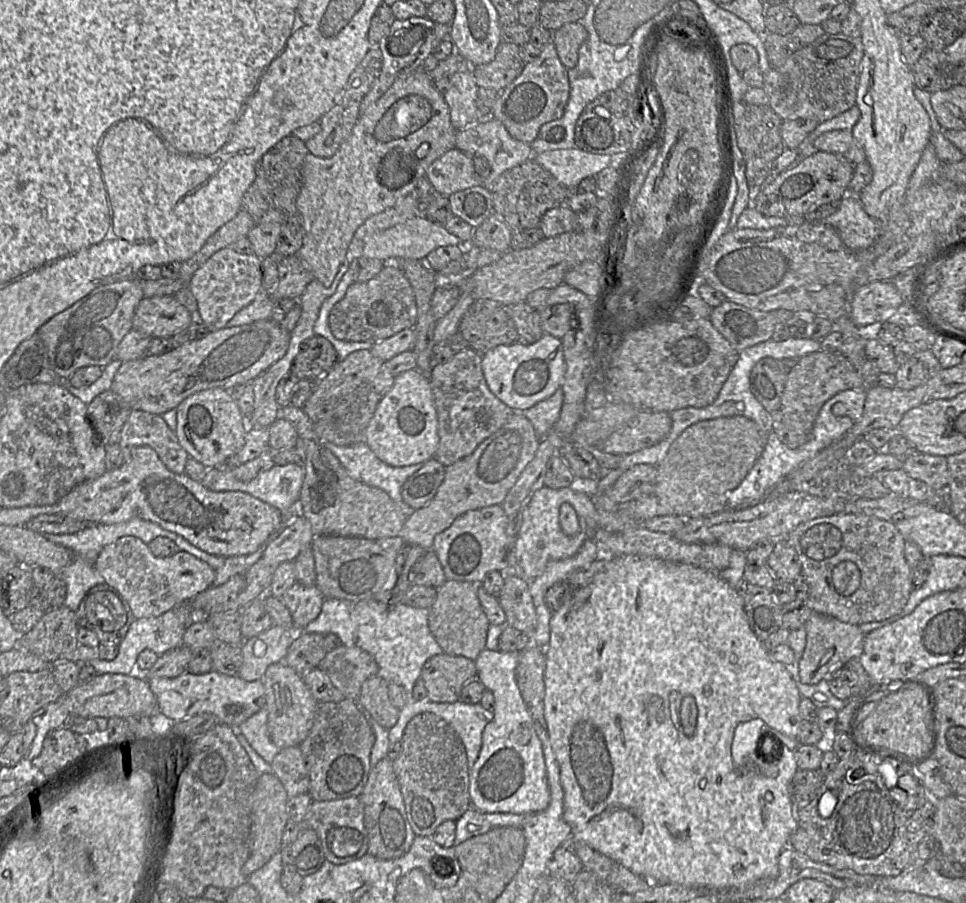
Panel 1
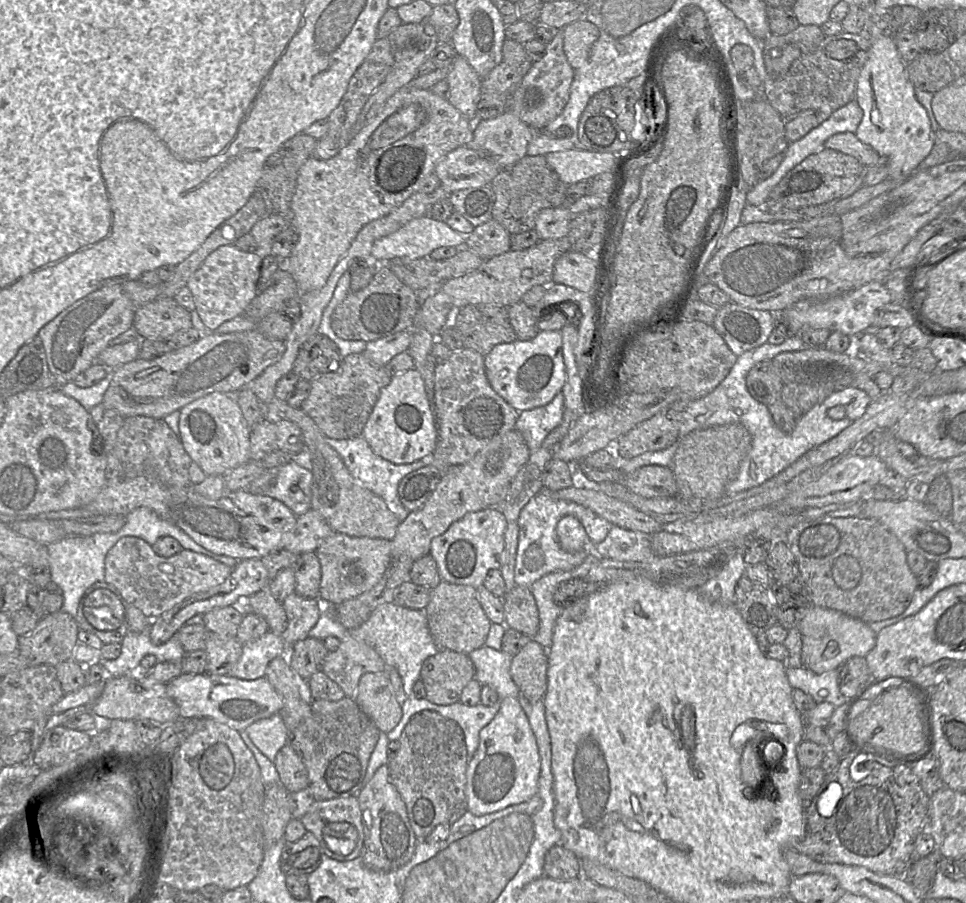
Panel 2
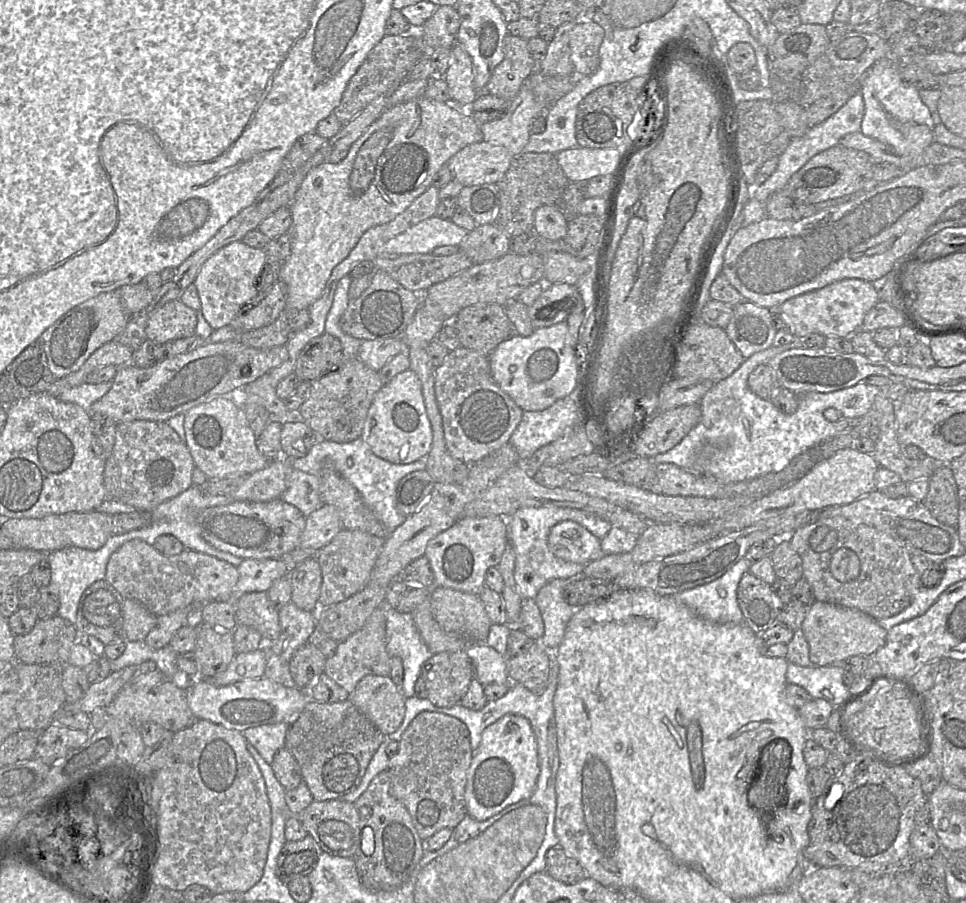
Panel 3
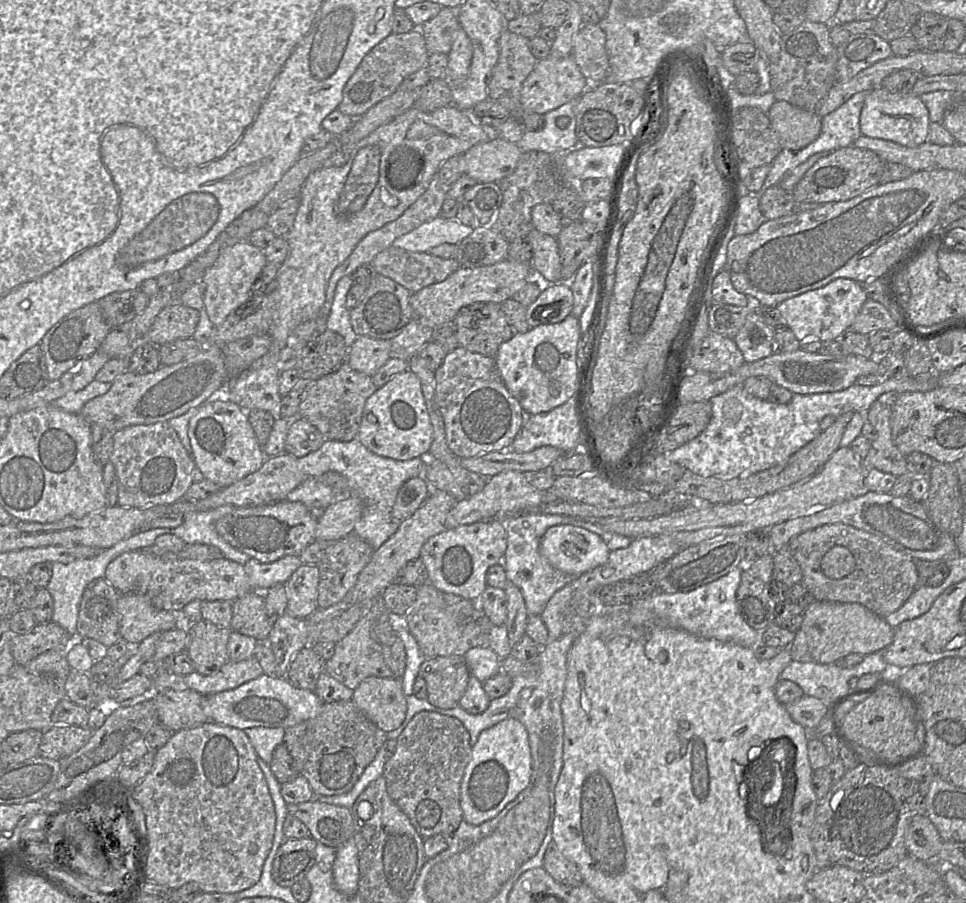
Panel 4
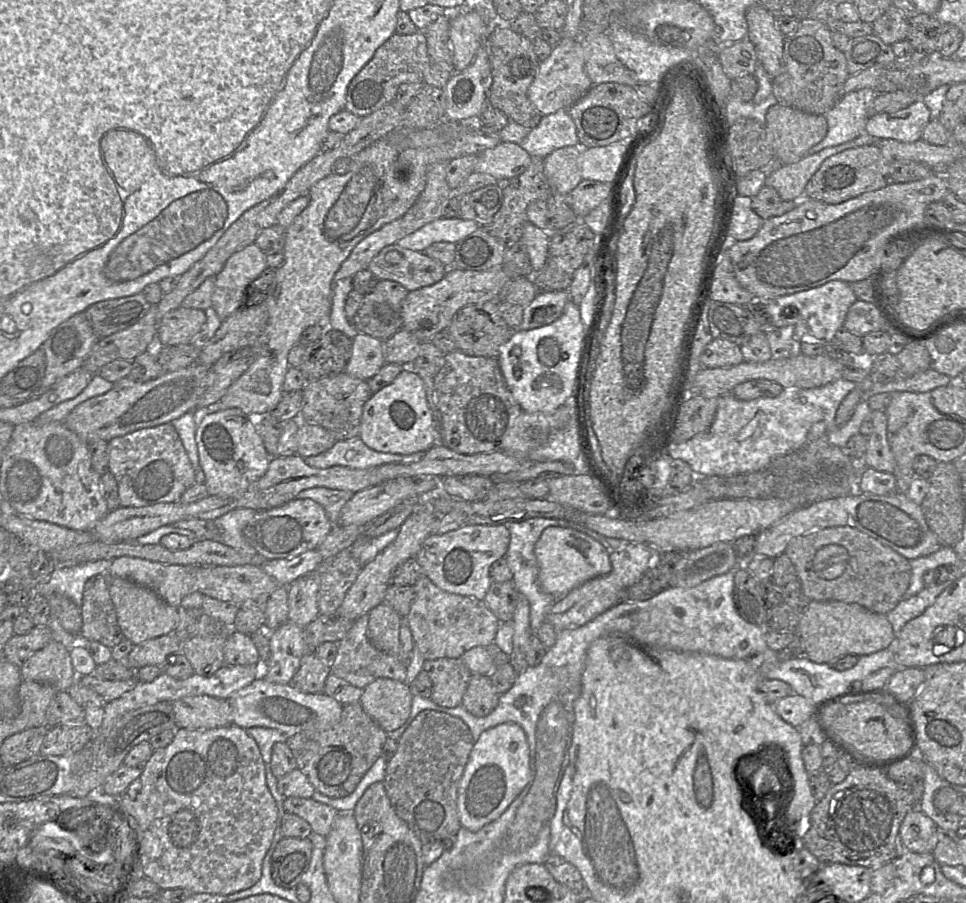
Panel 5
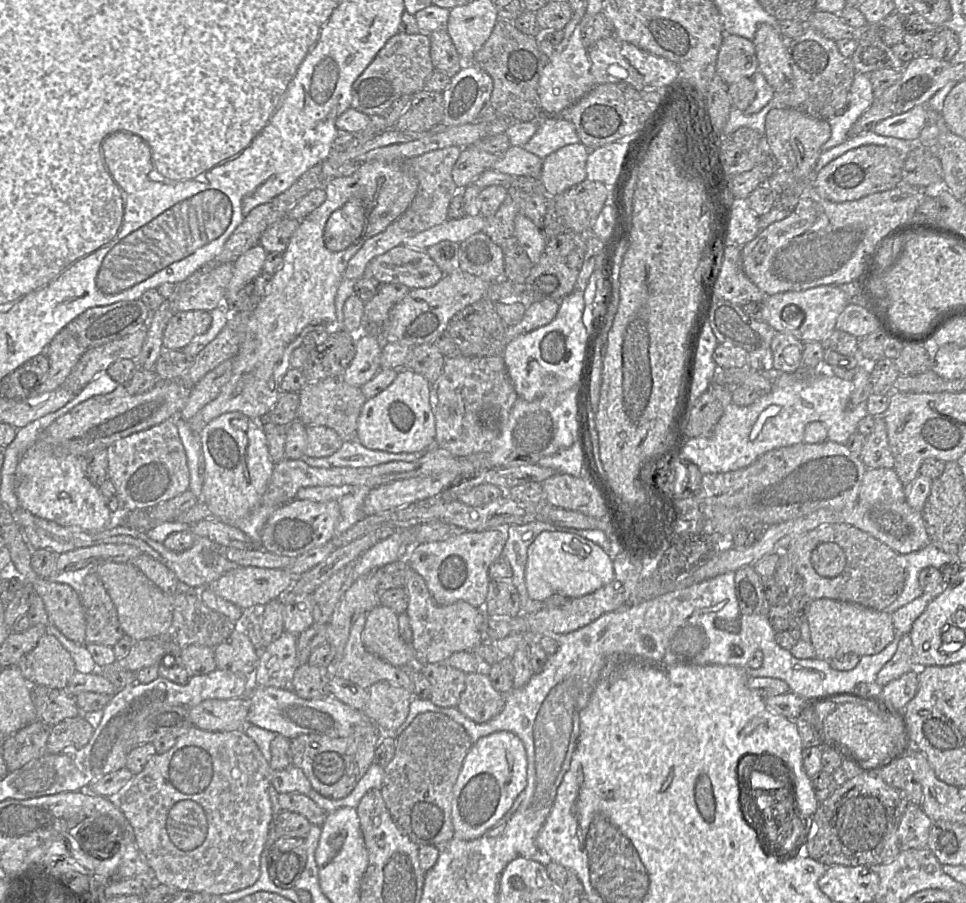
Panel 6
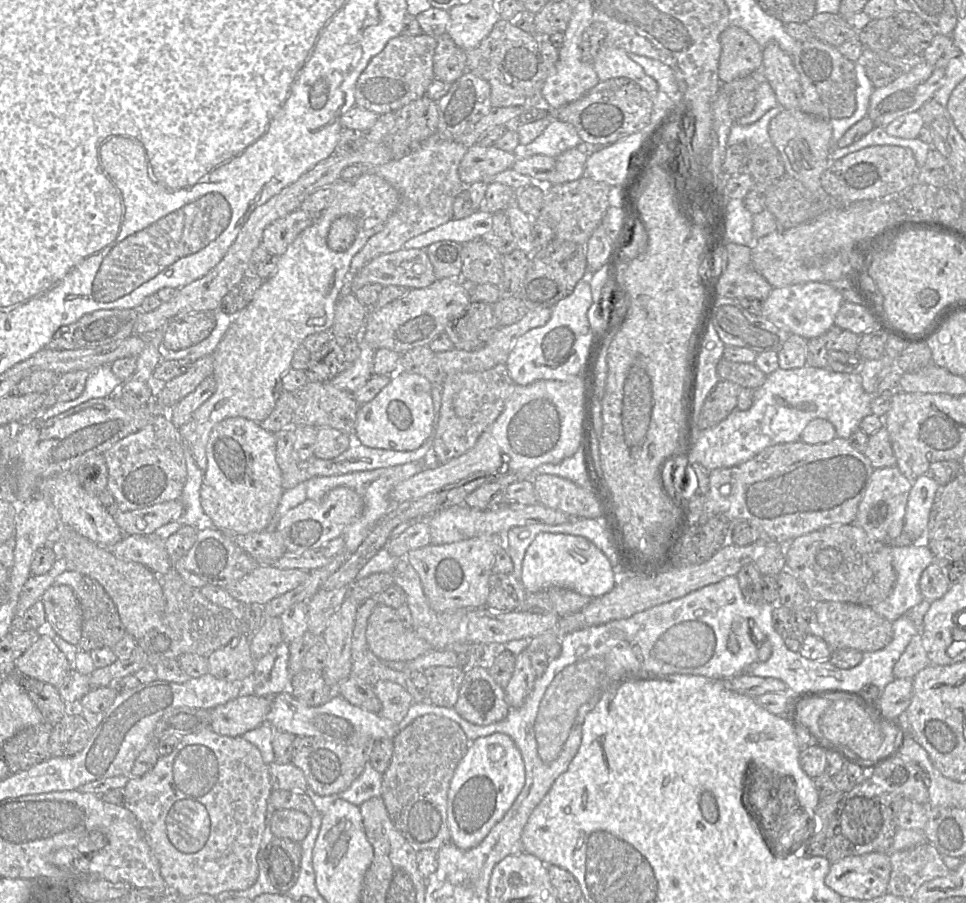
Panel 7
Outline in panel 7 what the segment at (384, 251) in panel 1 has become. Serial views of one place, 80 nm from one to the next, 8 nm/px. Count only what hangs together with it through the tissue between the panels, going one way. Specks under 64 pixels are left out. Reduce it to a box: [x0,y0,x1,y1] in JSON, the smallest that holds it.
[404,210,493,249]

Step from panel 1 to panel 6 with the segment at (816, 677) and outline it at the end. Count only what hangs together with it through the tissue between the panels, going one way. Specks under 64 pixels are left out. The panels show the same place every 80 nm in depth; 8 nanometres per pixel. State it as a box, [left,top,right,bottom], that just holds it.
[806,599,895,661]

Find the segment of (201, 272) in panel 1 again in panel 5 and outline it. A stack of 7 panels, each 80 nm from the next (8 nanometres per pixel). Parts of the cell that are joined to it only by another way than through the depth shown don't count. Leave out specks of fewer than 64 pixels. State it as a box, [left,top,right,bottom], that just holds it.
[212,243,267,321]

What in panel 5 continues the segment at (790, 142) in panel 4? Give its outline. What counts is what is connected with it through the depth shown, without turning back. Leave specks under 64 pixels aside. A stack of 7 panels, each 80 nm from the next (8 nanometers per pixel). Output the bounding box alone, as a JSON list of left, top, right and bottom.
[765,103,827,164]

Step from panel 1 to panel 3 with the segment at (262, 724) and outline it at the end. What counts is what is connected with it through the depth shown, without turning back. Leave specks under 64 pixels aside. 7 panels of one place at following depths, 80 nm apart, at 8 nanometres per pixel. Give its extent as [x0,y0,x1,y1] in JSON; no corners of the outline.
[242,722,289,765]

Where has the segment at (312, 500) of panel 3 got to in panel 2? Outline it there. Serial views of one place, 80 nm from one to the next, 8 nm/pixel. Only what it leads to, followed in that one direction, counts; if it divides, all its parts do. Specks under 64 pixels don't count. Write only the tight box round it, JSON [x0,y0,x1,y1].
[264,461,312,516]

